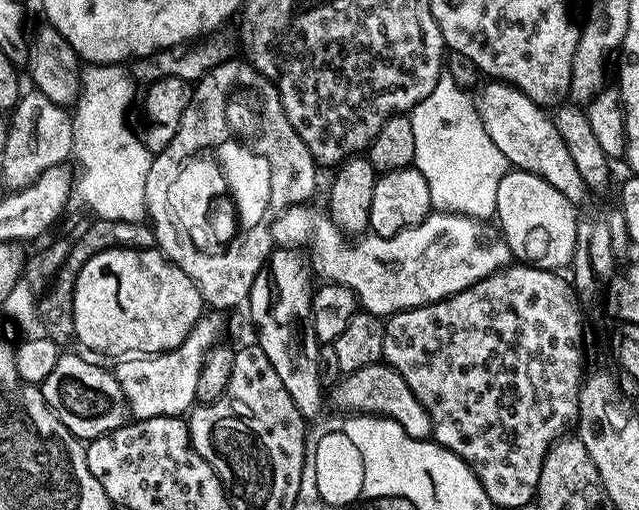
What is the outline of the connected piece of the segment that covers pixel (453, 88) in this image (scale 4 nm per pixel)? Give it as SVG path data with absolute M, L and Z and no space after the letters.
M448 71L442 72L441 77L435 83L435 87L431 87L431 95L427 95L427 99L420 101L415 108L408 114L411 119L411 127L415 131L415 159L413 165L423 175L423 179L427 179L427 191L431 191L431 206L434 210L442 213L462 213L464 217L476 217L478 219L489 219L497 212L497 196L499 195L499 183L503 179L503 175L510 172L511 166L509 160L503 155L503 151L499 151L499 147L491 141L491 135L487 133L487 127L483 125L483 119L477 110L476 100L471 96L470 90L453 78Z

